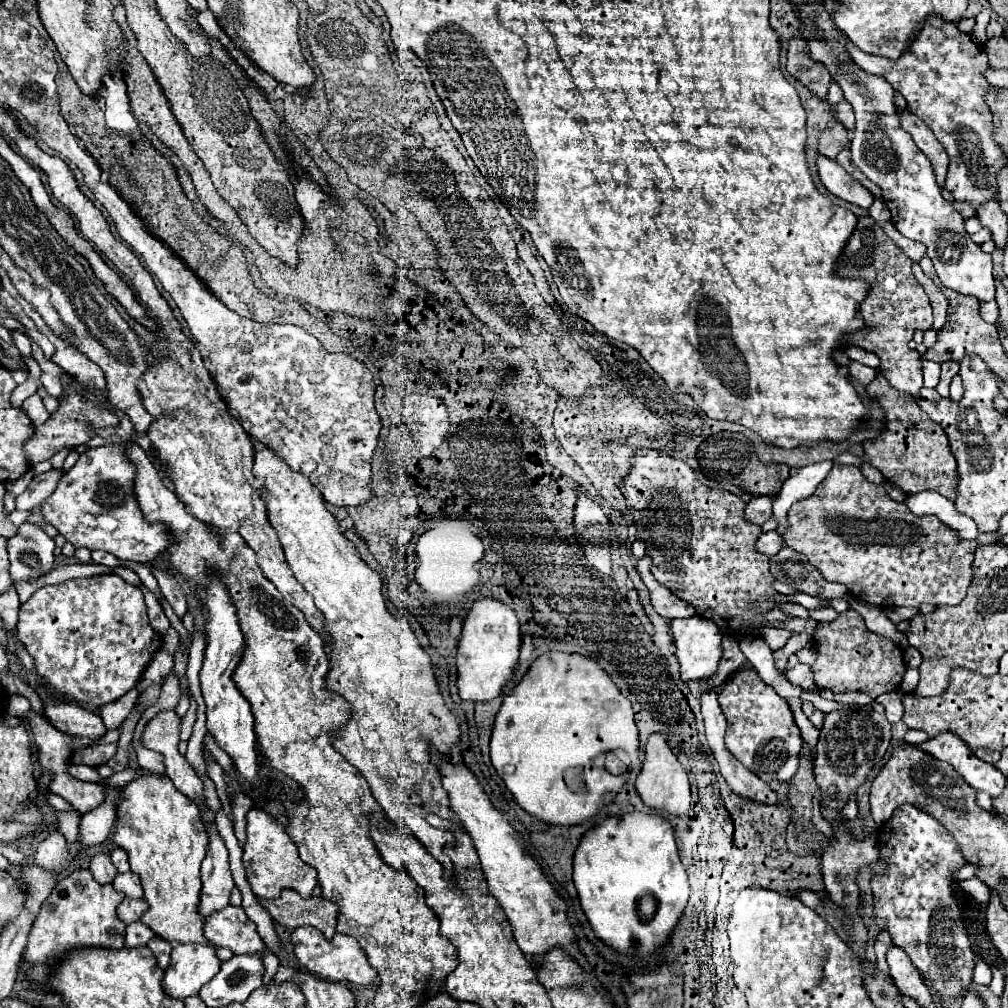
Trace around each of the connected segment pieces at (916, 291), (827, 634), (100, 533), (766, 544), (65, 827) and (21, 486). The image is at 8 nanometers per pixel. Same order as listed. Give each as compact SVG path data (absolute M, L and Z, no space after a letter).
M871 216L859 218L859 224L849 238L843 256L839 260L839 274L845 278L863 278L871 290L861 304L861 314L865 318L867 328L851 336L851 344L861 346L867 352L873 352L881 358L879 372L887 378L887 382L911 396L923 386L921 376L921 356L917 350L911 350L907 344L913 340L917 330L929 330L933 324L933 312L929 298L921 284L917 284L911 272L911 260L903 254L903 250L875 224Z
M851 608L841 612L833 622L821 622L817 626L817 632L813 634L813 648L817 652L817 660L813 662L811 670L815 676L815 684L821 690L855 690L875 700L885 692L897 690L907 670L903 650L897 648L897 644L893 644L889 638L869 632L861 616Z
M129 442L125 444L105 444L101 448L89 448L83 452L77 460L77 464L63 474L59 480L55 492L45 500L41 506L41 516L47 524L55 526L59 534L65 536L67 542L71 542L75 548L89 548L89 550L105 550L119 560L131 560L131 562L153 562L159 554L167 552L169 546L175 544L175 536L171 534L169 526L165 524L149 524L139 510L137 496L133 490L135 480L135 464L127 458Z
M771 530L771 532L765 532L765 534L759 536L759 540L757 540L757 552L773 556L773 554L777 554L781 550L781 544L783 544L781 536L775 530Z
M55 810L55 818L57 818L57 830L67 838L67 844L71 846L77 840L77 836L79 836L81 814L77 810L71 810L71 812Z
M29 470L27 476L21 476L21 478L15 480L15 482L5 482L5 488L7 488L7 492L11 492L13 496L19 496L19 494L29 486L31 480L33 480L33 470Z

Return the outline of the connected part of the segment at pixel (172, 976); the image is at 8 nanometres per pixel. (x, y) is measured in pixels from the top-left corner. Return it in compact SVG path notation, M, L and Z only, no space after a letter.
M175 944L171 952L169 970L165 972L165 978L163 978L163 990L167 996L177 1000L197 996L201 986L207 984L219 972L219 966L221 966L221 960L217 958L215 948L211 948L209 944Z

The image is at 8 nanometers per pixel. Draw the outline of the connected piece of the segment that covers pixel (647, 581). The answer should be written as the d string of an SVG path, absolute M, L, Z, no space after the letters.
M645 554L645 558L639 560L637 570L639 570L639 574L641 574L643 584L645 584L647 590L649 590L651 606L655 608L655 612L661 614L663 618L669 618L669 620L695 616L695 614L697 614L695 608L693 608L691 604L683 602L681 598L677 598L677 596L675 596L673 592L669 592L663 584L659 584L659 582L653 578L649 566L651 566L651 558L649 558L649 554Z

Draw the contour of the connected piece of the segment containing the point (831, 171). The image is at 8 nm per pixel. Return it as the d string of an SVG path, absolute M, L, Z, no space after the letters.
M825 156L817 158L817 168L823 186L835 194L841 200L847 200L851 204L857 204L861 208L869 208L873 204L873 196L867 188L863 188L845 168L841 168L835 160L829 160Z

